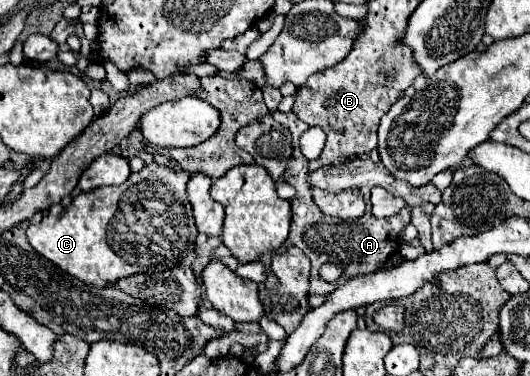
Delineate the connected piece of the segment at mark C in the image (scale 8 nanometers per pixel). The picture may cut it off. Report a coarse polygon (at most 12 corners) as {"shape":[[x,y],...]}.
{"shape":[[150,163],[26,229],[98,287],[174,269],[192,173]]}

